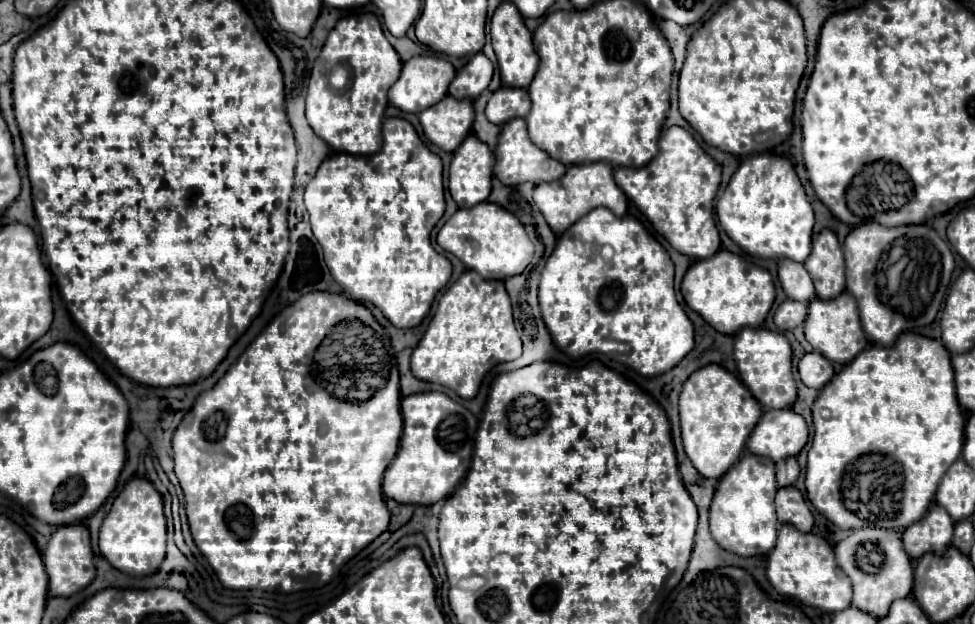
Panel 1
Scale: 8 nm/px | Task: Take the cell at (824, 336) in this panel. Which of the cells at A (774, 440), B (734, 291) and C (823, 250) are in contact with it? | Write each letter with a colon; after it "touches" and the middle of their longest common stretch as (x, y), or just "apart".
A: apart
B: apart
C: touches (829, 299)

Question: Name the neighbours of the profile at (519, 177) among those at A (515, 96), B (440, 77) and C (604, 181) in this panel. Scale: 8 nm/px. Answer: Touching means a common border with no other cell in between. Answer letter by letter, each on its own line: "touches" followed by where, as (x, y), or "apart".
A: touches (511, 120)
B: apart
C: touches (553, 179)

